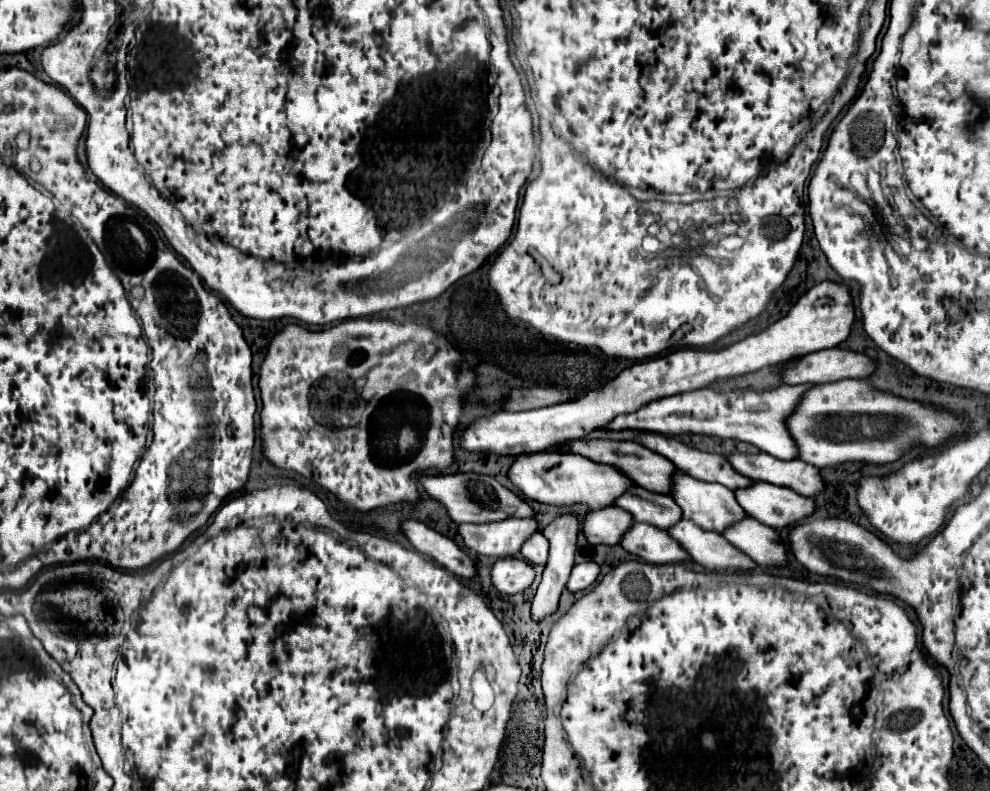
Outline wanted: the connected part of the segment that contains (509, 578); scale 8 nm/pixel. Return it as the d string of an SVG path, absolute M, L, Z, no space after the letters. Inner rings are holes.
M500 558L492 566L492 584L502 594L518 594L534 582L534 568L520 558Z

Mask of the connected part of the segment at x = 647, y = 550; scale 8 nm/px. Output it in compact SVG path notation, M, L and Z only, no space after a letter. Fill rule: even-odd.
M634 522L634 526L624 534L620 546L650 564L676 564L692 560L668 532L640 522Z

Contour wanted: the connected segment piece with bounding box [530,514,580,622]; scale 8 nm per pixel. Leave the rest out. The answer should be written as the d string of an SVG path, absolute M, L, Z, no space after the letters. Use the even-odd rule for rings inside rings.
M562 514L558 516L554 522L550 522L542 534L548 538L550 542L550 558L548 558L548 564L544 568L544 574L542 574L542 582L538 586L538 592L532 600L532 608L530 608L530 618L534 622L540 622L544 620L546 616L552 616L556 610L558 610L558 600L560 600L560 594L562 590L566 588L566 582L570 578L570 570L574 566L574 554L576 554L576 542L578 542L578 518L576 514Z

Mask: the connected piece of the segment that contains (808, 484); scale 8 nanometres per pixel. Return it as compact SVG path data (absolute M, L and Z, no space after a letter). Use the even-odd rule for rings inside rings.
M766 452L730 454L730 464L744 476L776 486L790 488L804 496L816 496L824 490L820 470L802 460L780 460Z

